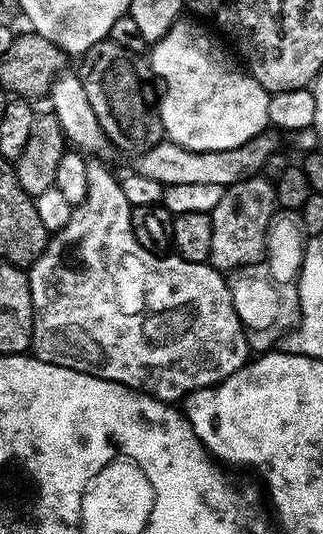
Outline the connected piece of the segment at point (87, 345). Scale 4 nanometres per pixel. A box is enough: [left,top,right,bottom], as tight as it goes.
[27,161,250,404]

